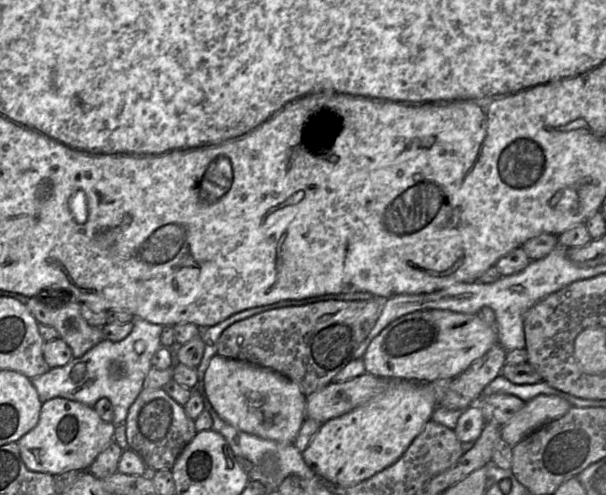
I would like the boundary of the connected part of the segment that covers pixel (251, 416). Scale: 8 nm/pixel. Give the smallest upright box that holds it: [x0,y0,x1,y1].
[204,355,306,444]

